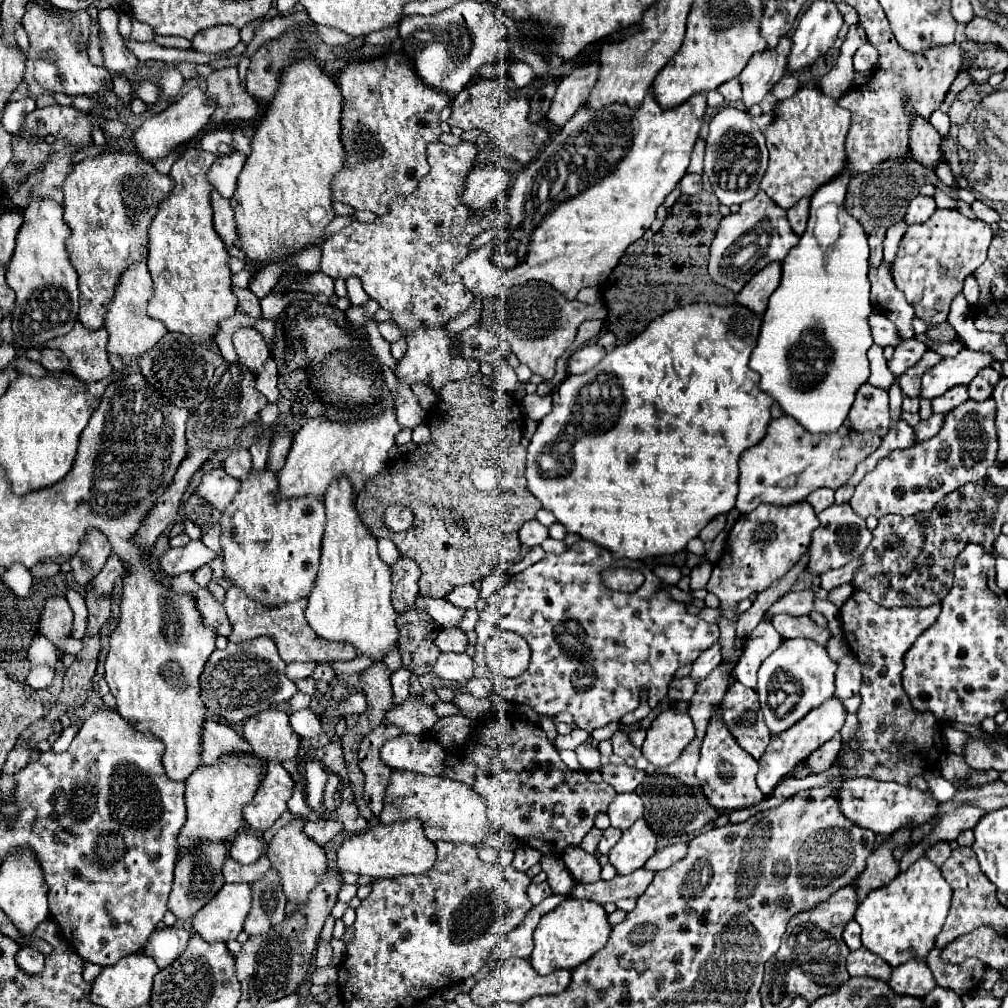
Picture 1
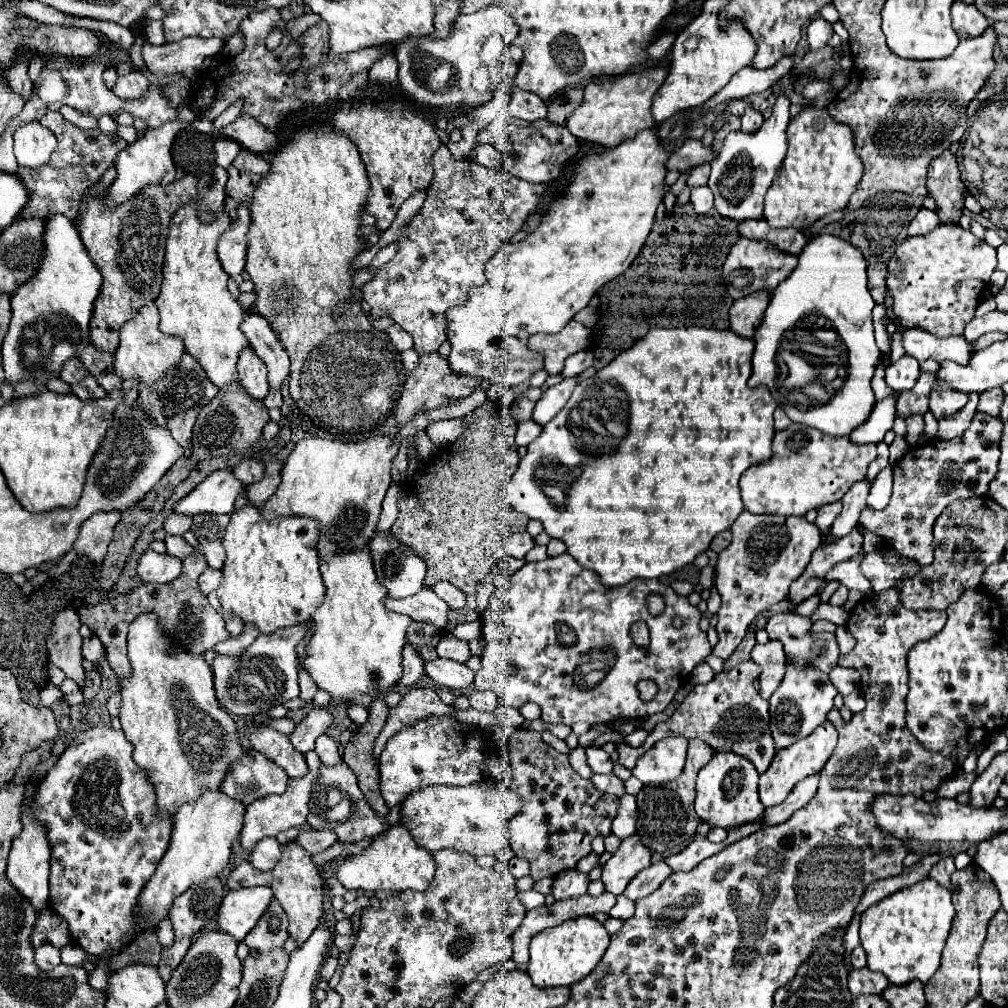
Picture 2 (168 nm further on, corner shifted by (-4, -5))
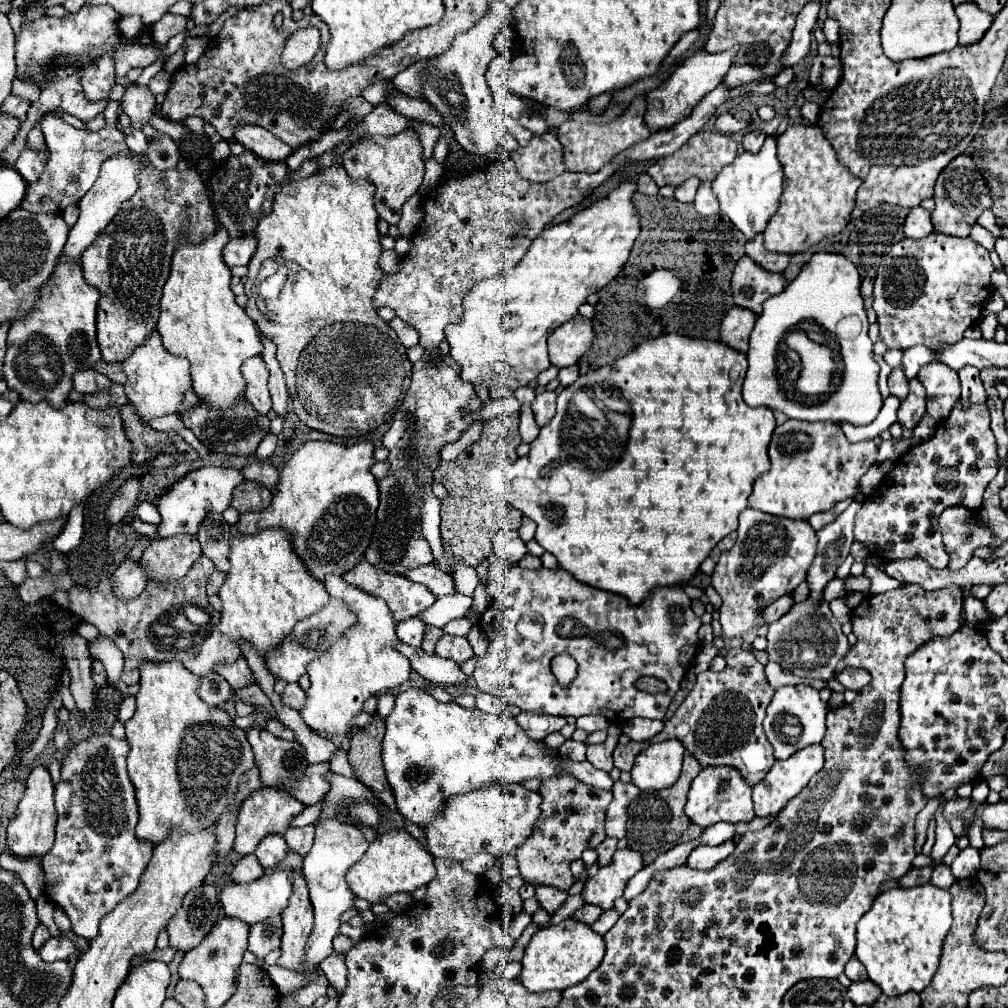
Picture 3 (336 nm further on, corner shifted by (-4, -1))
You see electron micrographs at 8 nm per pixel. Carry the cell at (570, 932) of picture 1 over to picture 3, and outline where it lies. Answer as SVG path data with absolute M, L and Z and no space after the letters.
M566 918L556 926L542 928L536 932L526 946L522 958L522 974L520 982L530 992L544 992L544 990L566 990L578 982L582 982L598 964L602 962L606 952L604 938L594 932L588 924L578 922L574 918Z

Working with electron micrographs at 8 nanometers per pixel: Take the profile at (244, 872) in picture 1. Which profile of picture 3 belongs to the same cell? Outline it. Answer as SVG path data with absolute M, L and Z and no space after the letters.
M254 854L242 856L238 864L234 864L232 868L232 882L252 882L258 880L264 874L264 868L260 866L258 858Z

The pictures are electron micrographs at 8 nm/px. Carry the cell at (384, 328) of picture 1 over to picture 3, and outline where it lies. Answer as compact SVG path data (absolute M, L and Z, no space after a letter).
M392 318L388 324L390 324L390 328L398 334L400 342L402 342L406 348L412 348L412 346L418 344L418 332L416 332L416 328L412 328L410 324L406 324L406 322L400 320L400 318Z

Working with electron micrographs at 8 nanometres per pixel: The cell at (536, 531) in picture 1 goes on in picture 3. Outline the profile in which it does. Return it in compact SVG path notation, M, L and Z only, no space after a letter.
M502 530L494 538L494 554L508 564L516 564L526 552L526 544L518 536L518 530Z

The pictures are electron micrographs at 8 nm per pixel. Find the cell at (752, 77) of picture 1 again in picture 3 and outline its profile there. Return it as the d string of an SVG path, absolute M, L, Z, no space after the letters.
M750 128L750 130L746 130L746 132L744 132L744 136L742 136L742 146L744 146L744 150L758 152L758 148L762 146L762 140L764 140L764 138L766 138L766 134L764 134L764 132Z

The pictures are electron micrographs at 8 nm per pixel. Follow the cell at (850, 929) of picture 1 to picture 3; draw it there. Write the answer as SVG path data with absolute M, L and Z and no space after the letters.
M852 956L850 962L846 964L844 974L846 974L850 980L864 980L864 978L866 978L866 968L862 966L862 962L860 962L856 956Z

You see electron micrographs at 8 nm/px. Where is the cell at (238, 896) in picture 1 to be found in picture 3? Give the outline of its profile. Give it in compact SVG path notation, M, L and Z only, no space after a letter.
M276 870L272 874L266 874L250 884L226 884L224 890L220 892L220 902L224 906L226 916L230 918L238 918L242 922L246 922L248 926L262 922L274 914L280 914L284 910L284 906L288 904L288 898L292 894L292 882L290 882L290 872L286 870Z

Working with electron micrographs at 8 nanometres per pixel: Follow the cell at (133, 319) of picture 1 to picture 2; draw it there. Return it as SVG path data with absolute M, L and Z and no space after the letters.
M150 304L150 306L144 306L138 312L138 316L130 320L130 324L126 322L122 326L120 346L114 352L114 370L122 380L140 380L146 386L152 386L152 384L158 384L158 380L162 380L162 376L170 368L176 368L180 364L180 358L184 354L182 340L160 332L158 324L160 324L158 308L156 304Z

